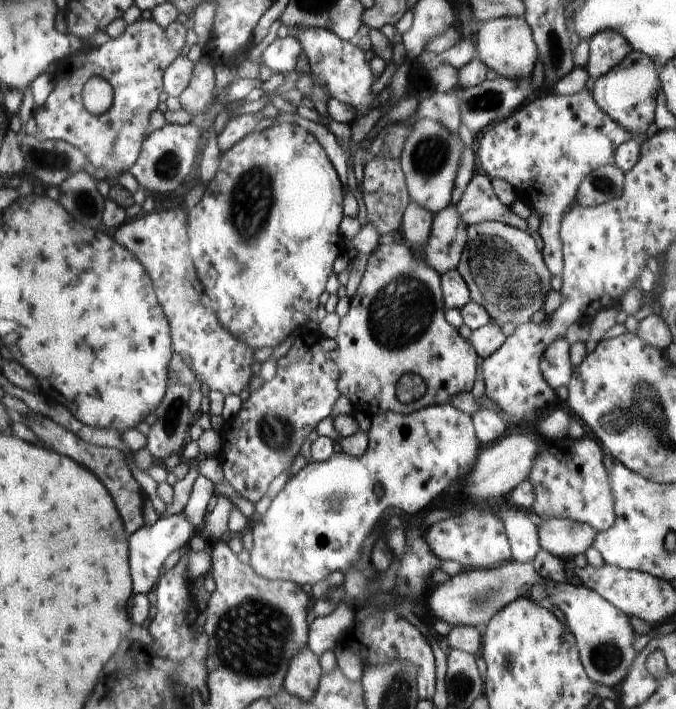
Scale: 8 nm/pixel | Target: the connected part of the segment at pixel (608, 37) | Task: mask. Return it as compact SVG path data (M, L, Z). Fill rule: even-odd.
M597 32L597 36L589 40L585 74L593 78L593 82L601 80L601 76L607 76L617 64L621 64L621 60L625 60L625 56L629 56L629 52L633 52L633 48L617 32Z

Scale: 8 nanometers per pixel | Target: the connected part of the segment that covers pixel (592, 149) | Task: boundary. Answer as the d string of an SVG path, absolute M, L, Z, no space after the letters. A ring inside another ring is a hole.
M585 88L575 96L557 96L555 92L543 98L539 96L477 138L479 170L491 180L505 180L513 188L515 200L521 200L529 212L535 208L539 218L537 228L543 240L541 252L553 278L563 280L565 260L559 230L561 220L575 204L573 200L577 200L577 188L597 168L615 164L615 154L627 140L633 140L633 134L613 122Z

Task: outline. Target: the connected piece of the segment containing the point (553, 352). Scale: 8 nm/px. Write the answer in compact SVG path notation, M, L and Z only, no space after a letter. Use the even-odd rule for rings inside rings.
M565 338L553 340L545 356L541 356L541 376L549 382L549 388L555 392L559 386L567 386L571 380L571 362L569 362L569 344Z

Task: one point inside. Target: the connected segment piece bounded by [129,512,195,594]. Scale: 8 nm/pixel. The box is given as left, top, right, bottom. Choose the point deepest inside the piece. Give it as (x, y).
(150, 547)

